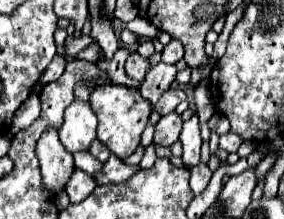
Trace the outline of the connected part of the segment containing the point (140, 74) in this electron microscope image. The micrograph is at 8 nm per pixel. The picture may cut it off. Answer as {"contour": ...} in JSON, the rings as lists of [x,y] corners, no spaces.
{"contour":[[[131,52],[131,56],[127,58],[127,64],[125,64],[125,72],[129,78],[133,80],[143,80],[147,70],[149,70],[149,58],[141,56],[139,52]]]}

